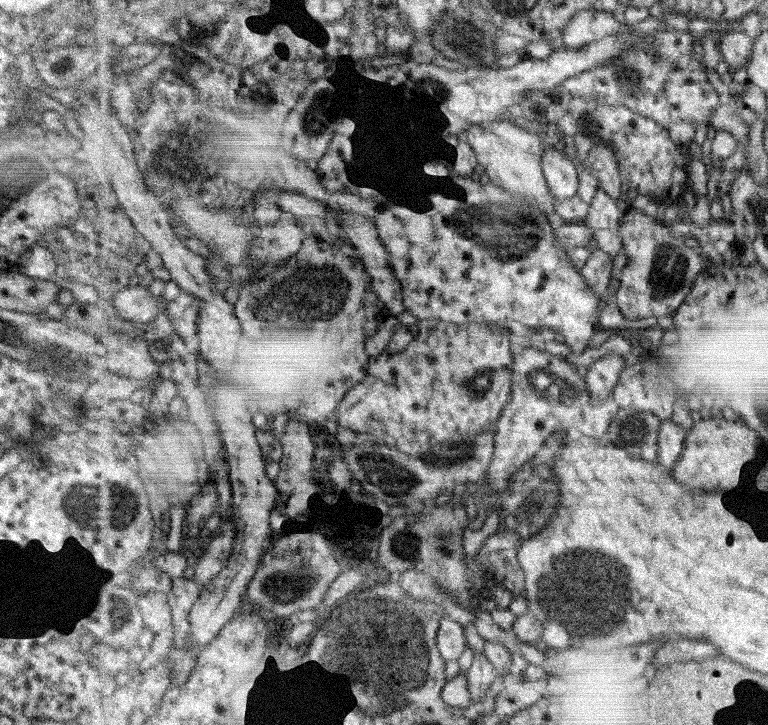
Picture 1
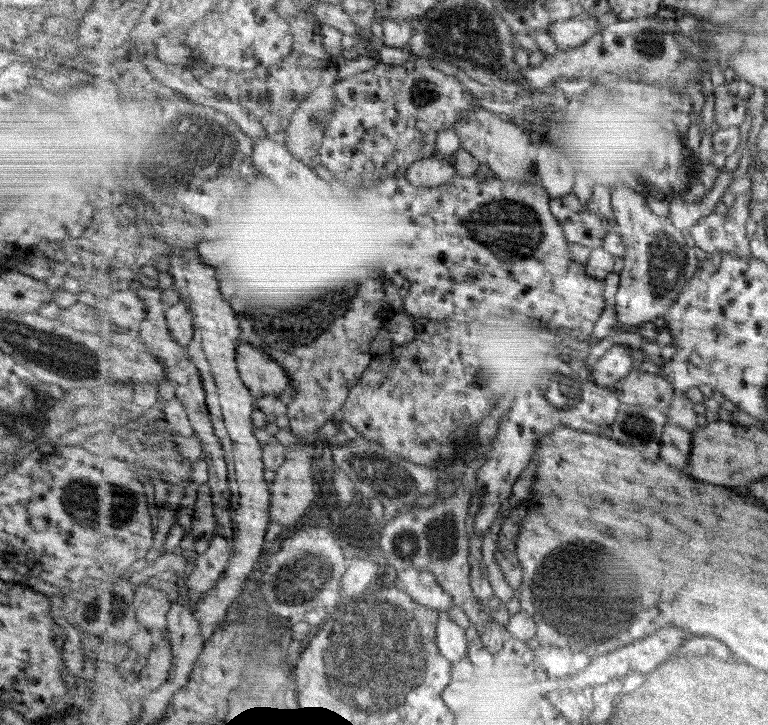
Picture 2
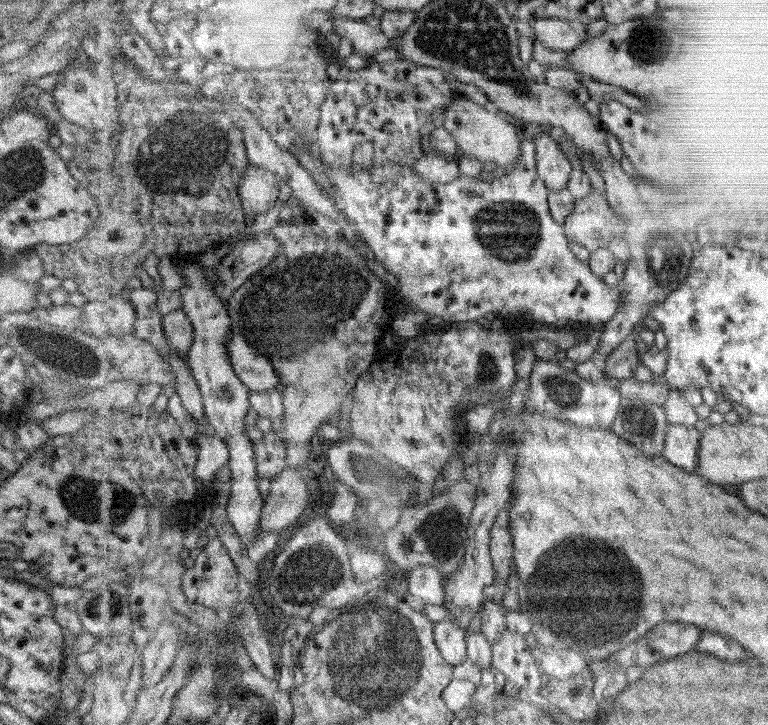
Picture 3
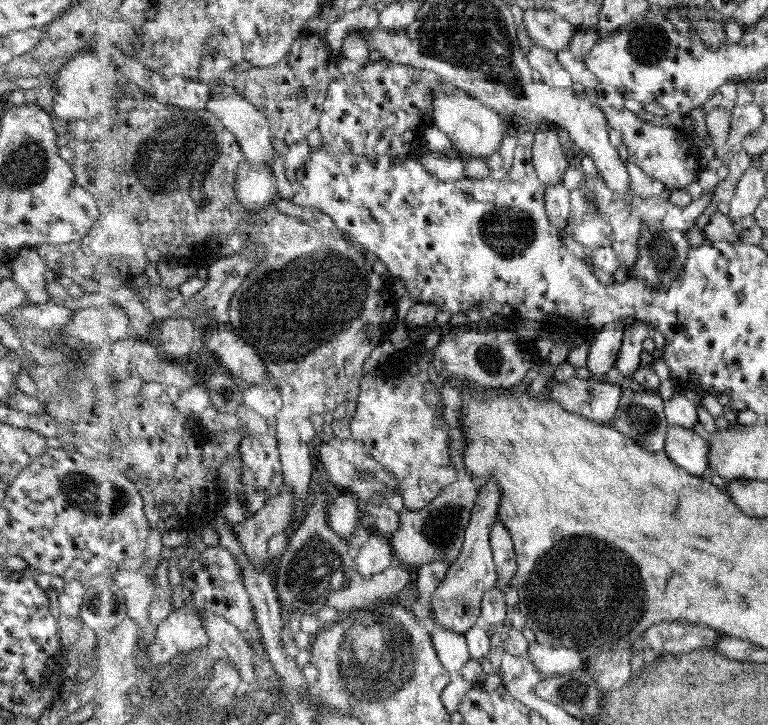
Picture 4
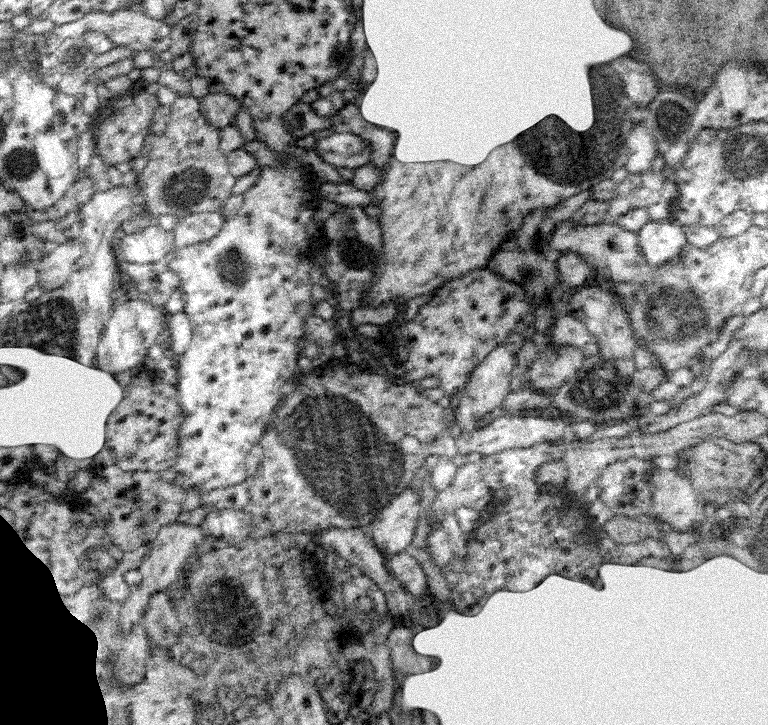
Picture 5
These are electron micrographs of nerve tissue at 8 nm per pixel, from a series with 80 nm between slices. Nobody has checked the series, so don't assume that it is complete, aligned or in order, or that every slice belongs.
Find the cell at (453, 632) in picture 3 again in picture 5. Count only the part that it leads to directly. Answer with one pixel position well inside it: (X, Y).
(659, 240)

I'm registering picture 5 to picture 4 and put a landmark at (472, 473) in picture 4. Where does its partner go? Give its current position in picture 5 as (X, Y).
(476, 255)

